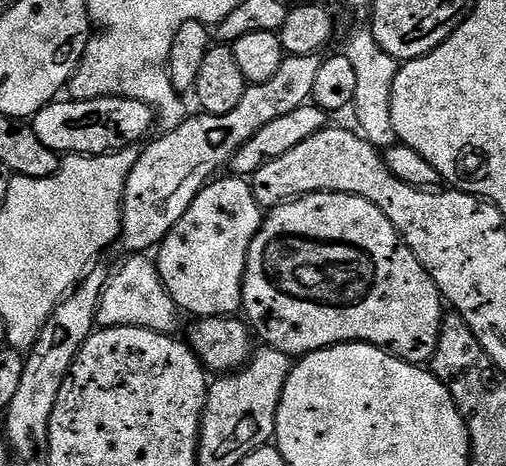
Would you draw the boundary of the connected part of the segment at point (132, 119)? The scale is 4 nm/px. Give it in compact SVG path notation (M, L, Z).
M99 97L89 101L57 99L36 112L30 124L34 135L38 135L50 151L61 155L102 157L105 153L119 153L135 146L135 141L143 142L152 125L154 129L154 114L149 105L129 97Z

